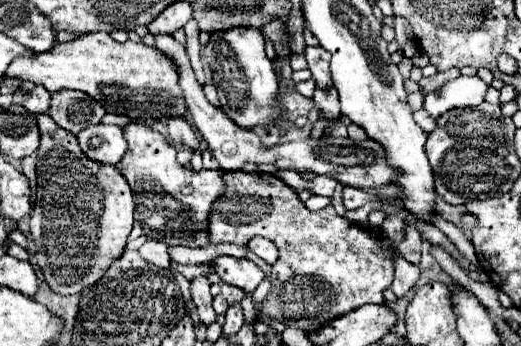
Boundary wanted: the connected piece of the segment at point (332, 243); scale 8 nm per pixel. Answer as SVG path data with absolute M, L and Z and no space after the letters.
M223 172L223 194L215 200L209 212L209 242L247 245L254 236L271 240L279 250L279 262L271 272L271 290L263 302L263 314L269 316L273 306L279 308L279 322L291 328L319 330L325 322L343 316L363 304L383 304L383 290L393 282L393 250L383 250L381 240L361 226L337 216L333 206L319 212L309 212L297 198L297 192L273 174L263 172Z

